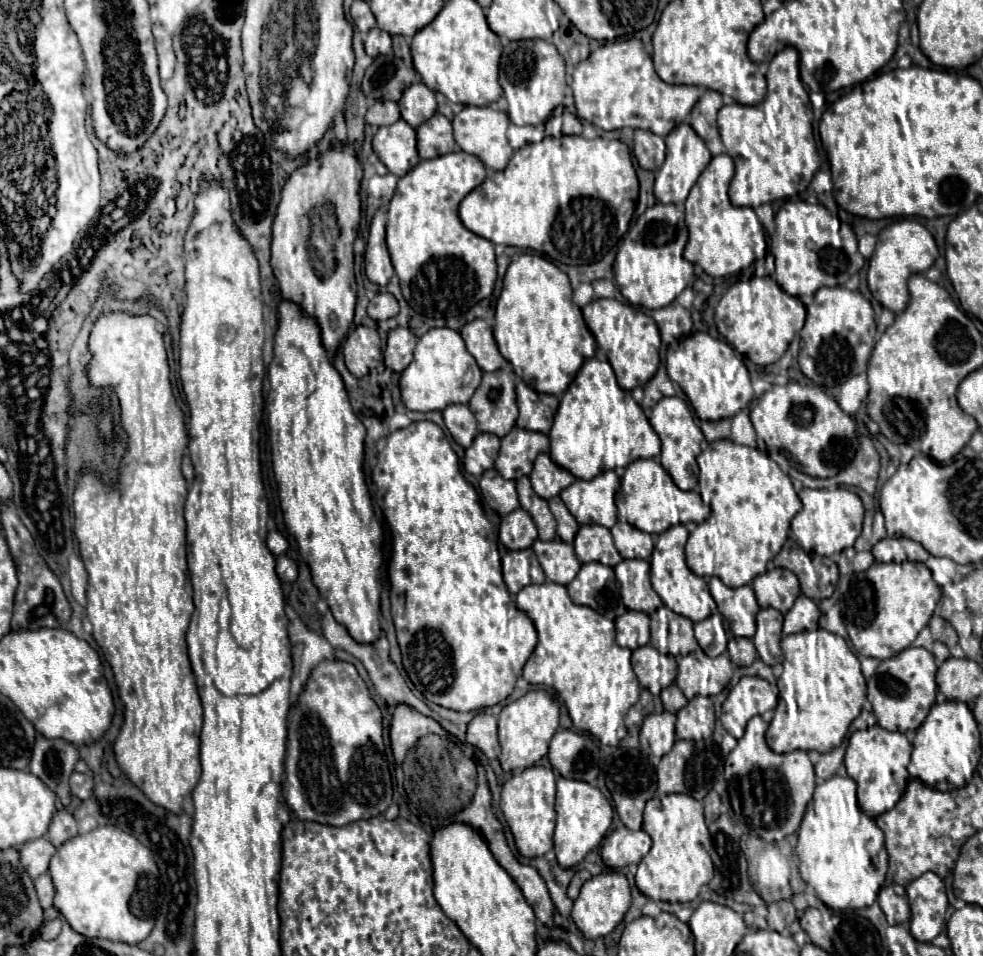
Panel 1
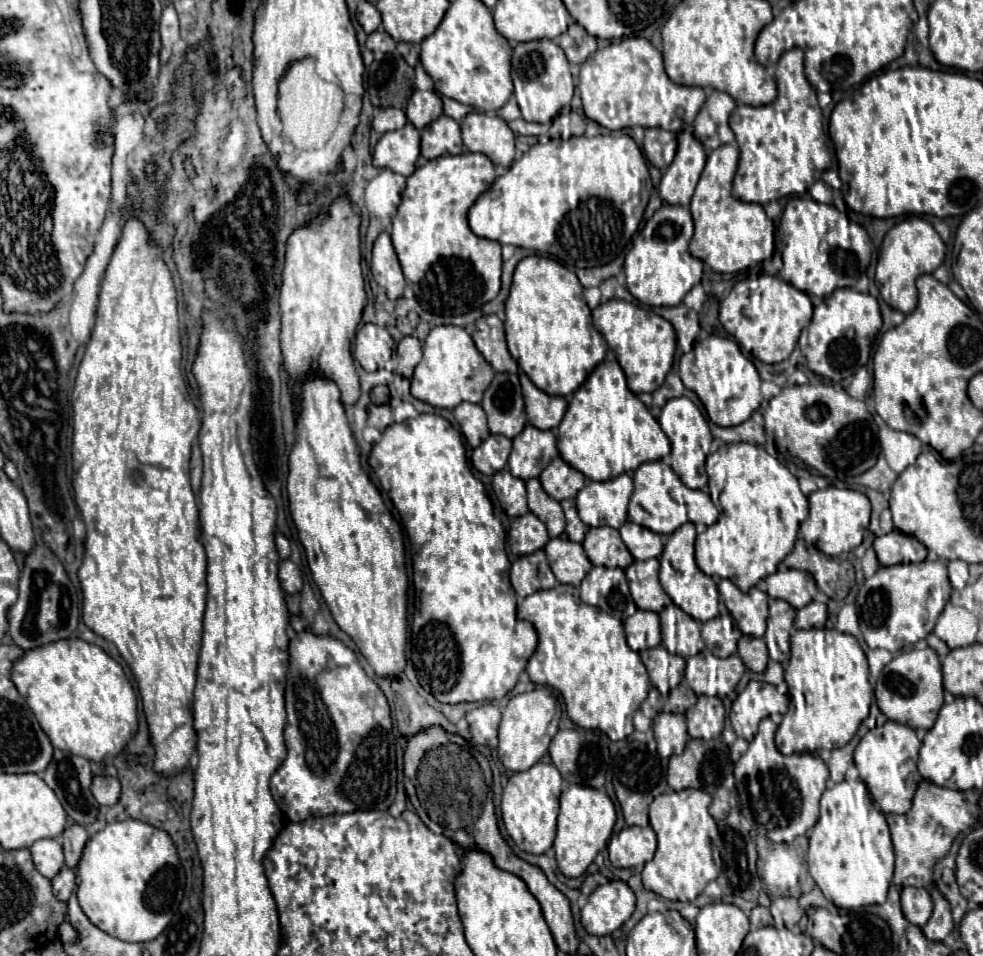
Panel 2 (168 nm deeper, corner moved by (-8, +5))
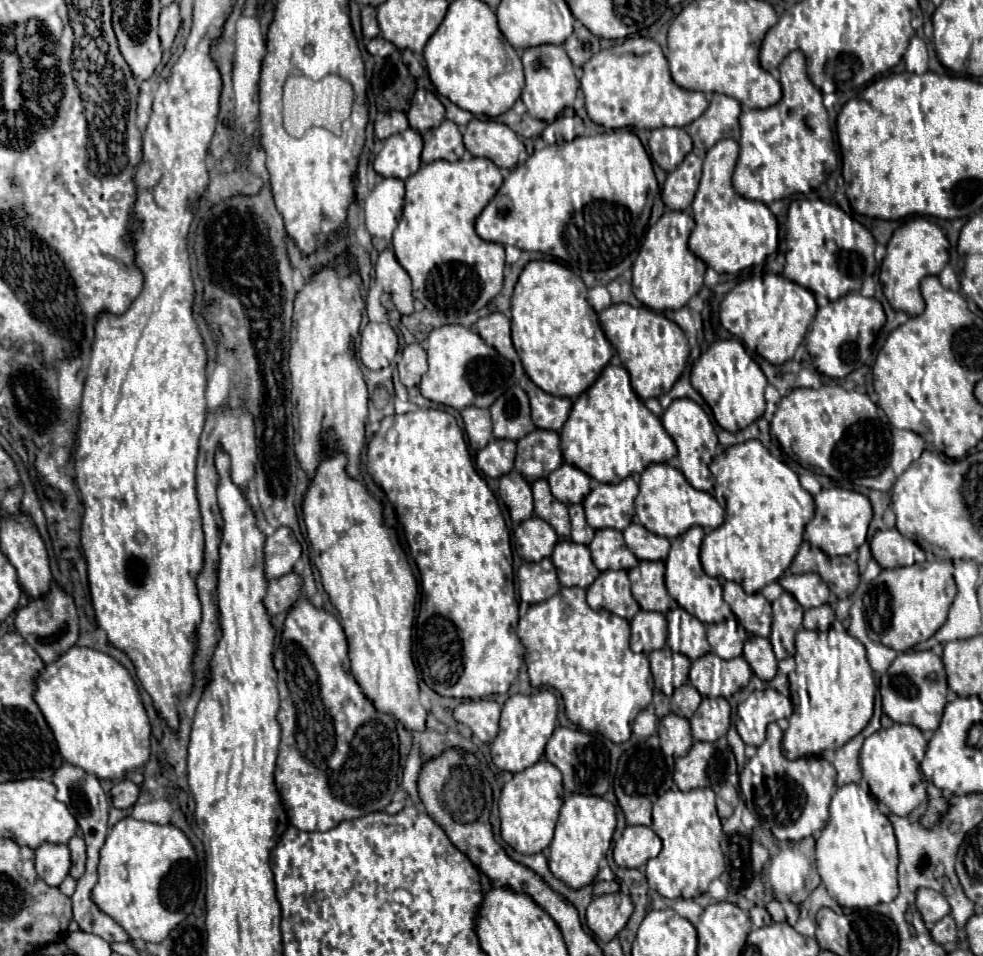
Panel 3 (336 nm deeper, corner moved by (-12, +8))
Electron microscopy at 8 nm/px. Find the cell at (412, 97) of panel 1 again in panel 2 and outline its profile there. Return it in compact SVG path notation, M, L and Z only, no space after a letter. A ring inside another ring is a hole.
M416 89L408 101L406 117L408 121L422 131L422 127L430 125L434 119L442 115L442 99L436 91L420 91Z

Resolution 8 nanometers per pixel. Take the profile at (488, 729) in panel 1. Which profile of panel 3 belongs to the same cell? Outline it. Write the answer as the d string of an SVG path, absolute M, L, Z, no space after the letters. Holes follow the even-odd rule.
M466 700L454 710L454 718L470 726L482 742L492 742L498 734L500 706L494 700Z

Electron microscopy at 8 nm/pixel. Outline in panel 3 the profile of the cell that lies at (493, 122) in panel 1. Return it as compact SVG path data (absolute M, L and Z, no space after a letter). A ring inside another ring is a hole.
M474 118L468 122L464 144L472 156L490 158L498 168L514 168L518 164L518 154L524 148L514 130L490 118Z

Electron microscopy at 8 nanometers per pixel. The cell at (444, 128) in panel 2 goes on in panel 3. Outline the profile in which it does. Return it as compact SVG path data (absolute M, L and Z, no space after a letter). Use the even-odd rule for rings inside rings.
M444 120L438 128L430 128L424 134L424 152L422 162L434 162L434 160L460 160L464 156L466 148L462 142L462 134L458 126L452 120Z

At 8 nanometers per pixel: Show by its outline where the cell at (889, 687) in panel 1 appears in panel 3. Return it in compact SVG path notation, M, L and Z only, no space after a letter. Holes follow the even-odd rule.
M911 648L899 652L896 660L890 664L884 678L880 678L880 694L884 712L900 724L914 724L920 730L936 730L942 720L942 710L946 706L946 670L940 656L932 650L919 651Z

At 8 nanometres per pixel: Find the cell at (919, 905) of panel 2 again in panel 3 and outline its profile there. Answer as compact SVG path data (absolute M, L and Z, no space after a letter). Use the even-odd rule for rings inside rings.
M920 888L916 892L916 908L918 908L926 928L932 928L940 918L950 914L950 904L944 898L944 894L940 894L932 888Z

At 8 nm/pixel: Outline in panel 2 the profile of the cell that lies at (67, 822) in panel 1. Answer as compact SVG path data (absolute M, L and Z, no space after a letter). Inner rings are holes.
M70 825L66 827L66 831L62 833L60 841L62 841L62 847L64 847L64 857L66 857L66 865L76 873L76 865L82 857L82 851L84 851L84 845L88 841L88 831L82 827L82 825Z

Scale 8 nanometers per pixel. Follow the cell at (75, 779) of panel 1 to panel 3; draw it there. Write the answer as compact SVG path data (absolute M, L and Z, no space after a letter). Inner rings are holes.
M120 780L112 786L110 796L112 796L112 804L116 808L130 808L138 798L138 786L130 780Z

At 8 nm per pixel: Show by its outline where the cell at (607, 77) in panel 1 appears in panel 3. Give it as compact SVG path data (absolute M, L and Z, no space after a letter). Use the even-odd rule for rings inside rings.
M644 36L627 38L622 44L617 43L608 50L594 54L584 64L580 86L586 98L590 120L604 128L684 128L708 108L708 100L702 92L692 92L676 86L660 44Z

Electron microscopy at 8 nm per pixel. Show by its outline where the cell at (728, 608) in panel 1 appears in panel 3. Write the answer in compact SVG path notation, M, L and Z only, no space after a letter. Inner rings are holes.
M726 582L724 584L724 600L736 614L738 622L746 628L746 632L756 636L768 636L772 624L772 606L760 594L746 594L740 584Z

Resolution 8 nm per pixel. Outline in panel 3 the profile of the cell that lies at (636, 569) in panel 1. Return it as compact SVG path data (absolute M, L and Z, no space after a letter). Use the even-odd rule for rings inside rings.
M640 562L628 575L632 594L642 610L668 612L670 596L664 584L664 562Z

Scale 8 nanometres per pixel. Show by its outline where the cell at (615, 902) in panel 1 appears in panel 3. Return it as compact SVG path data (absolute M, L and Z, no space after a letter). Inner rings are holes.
M624 892L596 896L586 910L588 928L602 940L612 940L634 912L634 902Z

